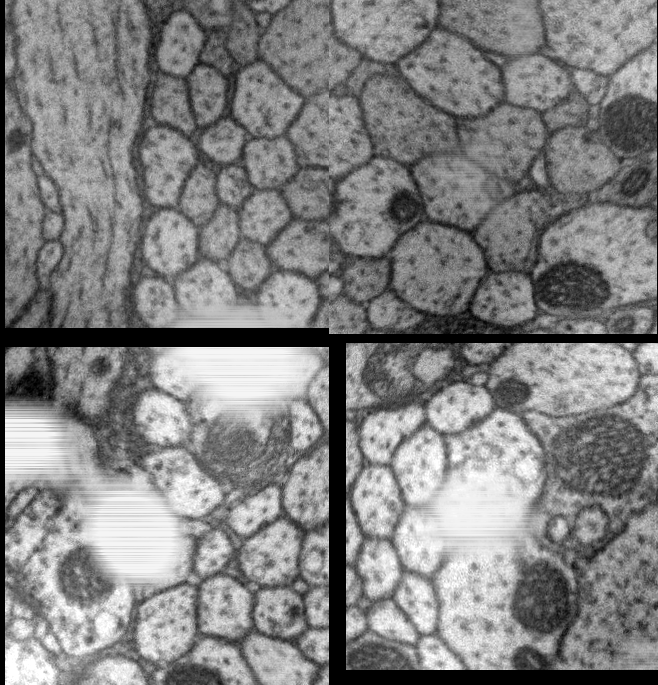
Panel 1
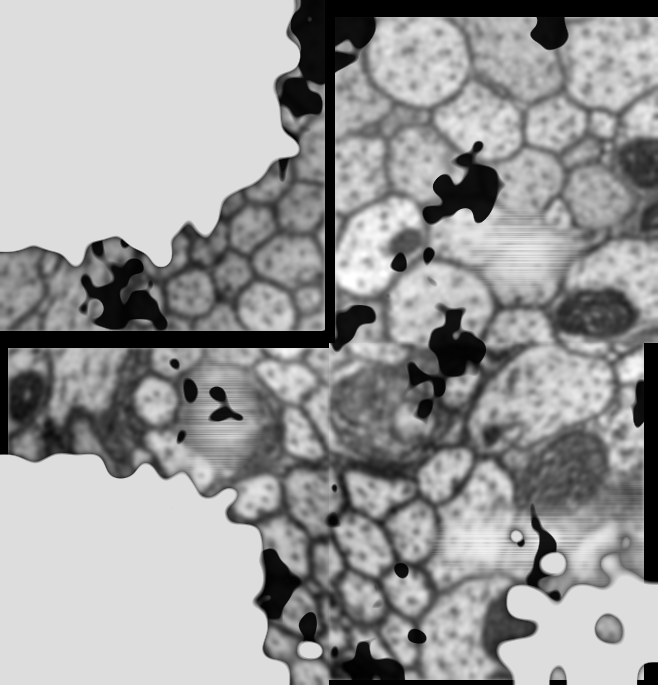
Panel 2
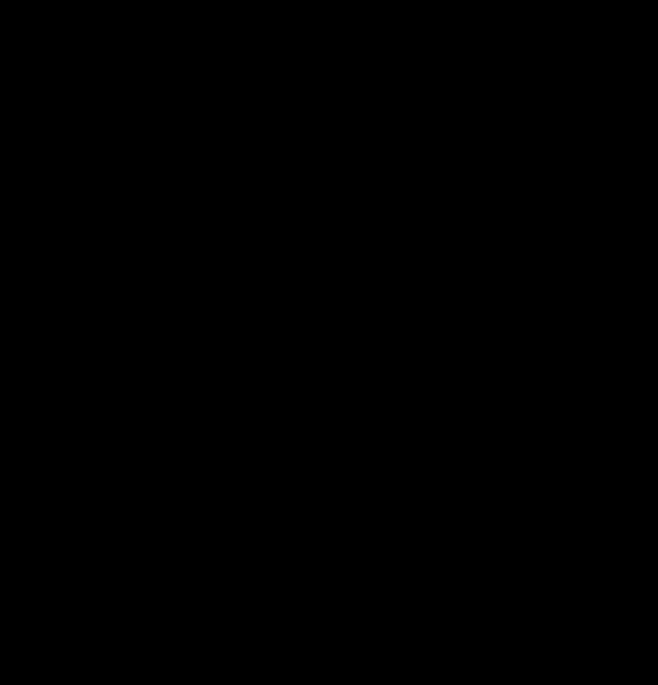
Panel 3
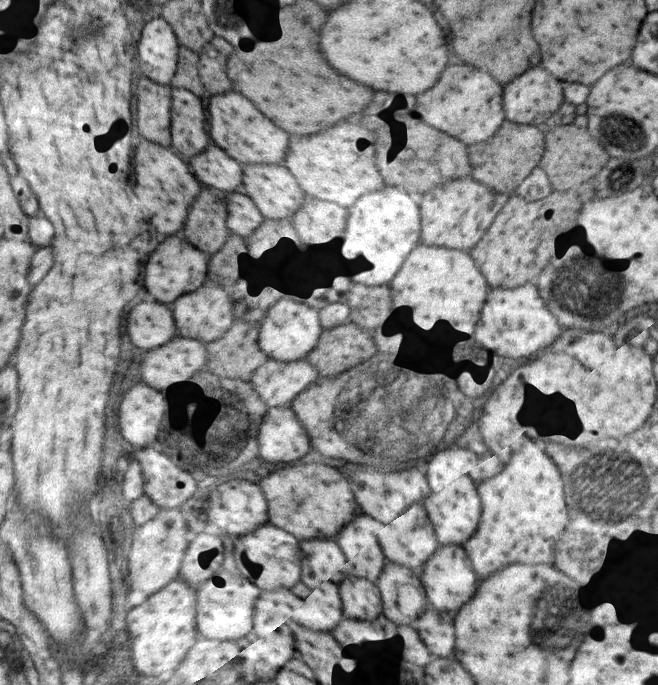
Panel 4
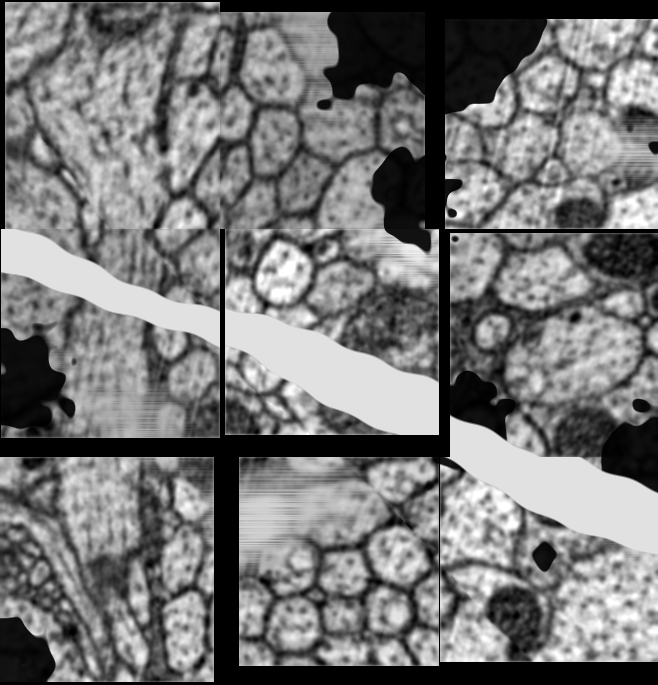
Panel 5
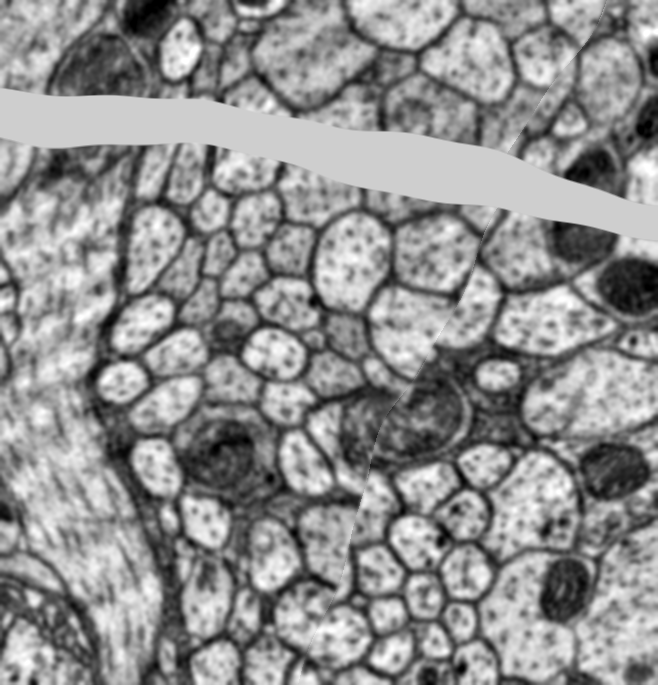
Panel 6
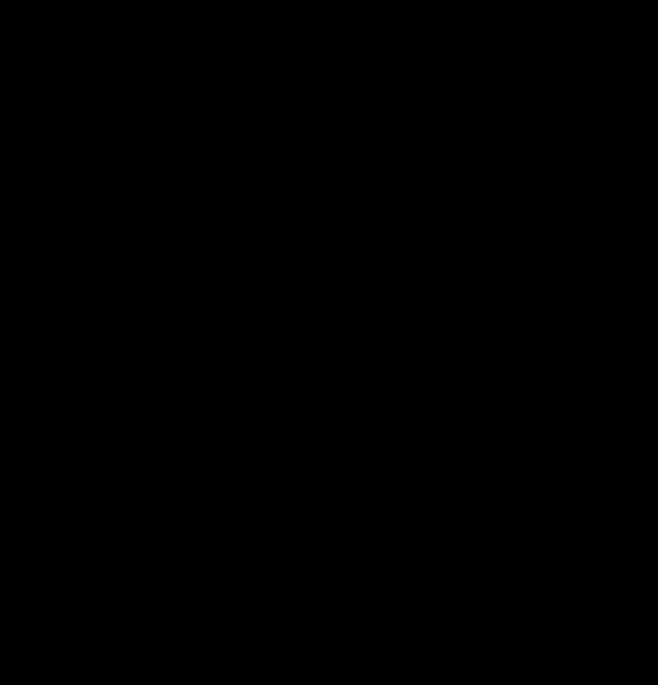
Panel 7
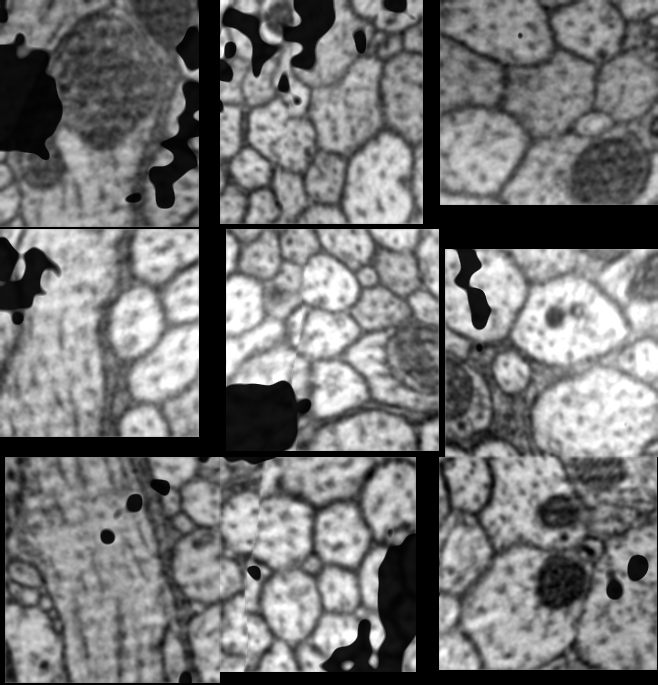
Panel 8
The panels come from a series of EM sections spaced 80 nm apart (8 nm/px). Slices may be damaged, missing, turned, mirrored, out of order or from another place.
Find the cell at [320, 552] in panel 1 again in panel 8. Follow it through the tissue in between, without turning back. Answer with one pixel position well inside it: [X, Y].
[341, 539]

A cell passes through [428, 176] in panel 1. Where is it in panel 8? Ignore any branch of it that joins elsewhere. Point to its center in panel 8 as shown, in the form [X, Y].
[476, 151]

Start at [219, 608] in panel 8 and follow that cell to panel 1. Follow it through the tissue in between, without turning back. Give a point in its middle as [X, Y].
[166, 624]

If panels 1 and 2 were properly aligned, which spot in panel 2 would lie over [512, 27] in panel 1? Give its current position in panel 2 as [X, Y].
[531, 71]

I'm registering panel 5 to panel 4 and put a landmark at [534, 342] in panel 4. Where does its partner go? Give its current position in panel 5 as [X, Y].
[552, 295]

